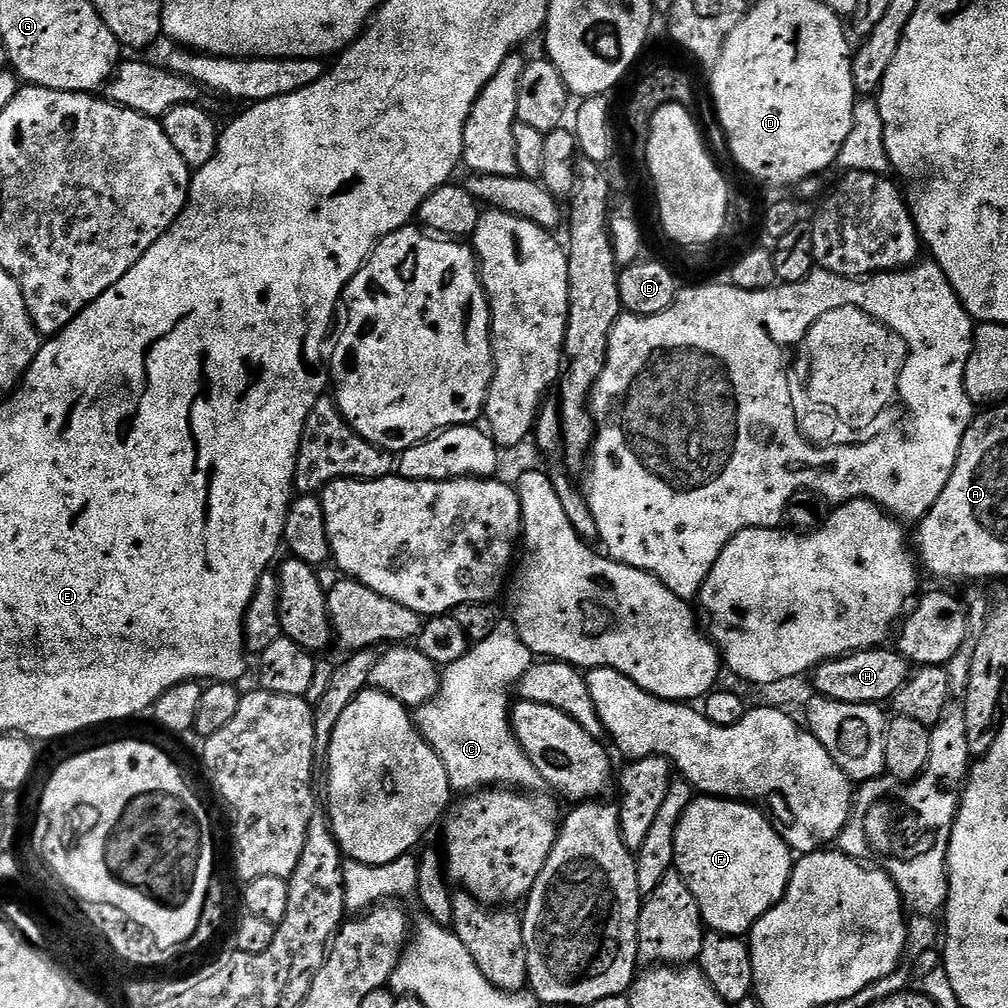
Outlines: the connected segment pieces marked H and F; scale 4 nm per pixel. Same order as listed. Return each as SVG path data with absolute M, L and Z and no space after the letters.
M888 647L867 648L861 652L839 656L836 660L825 660L814 670L815 691L828 700L851 704L883 705L891 701L892 696L898 694L898 690L902 690L902 686L908 680L910 665L908 659L895 647Z
M707 794L697 795L686 806L674 838L674 854L675 871L690 886L705 925L711 931L739 937L751 932L758 918L784 897L794 863L794 853L780 835L779 827L755 803Z

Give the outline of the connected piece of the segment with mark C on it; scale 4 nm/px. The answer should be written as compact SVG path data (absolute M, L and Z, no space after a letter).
M498 626L490 634L490 638L472 644L468 653L458 658L458 662L447 665L442 672L440 693L421 708L415 709L416 728L424 741L436 751L442 766L446 766L450 786L457 793L471 794L493 786L507 786L512 790L527 790L536 794L539 793L536 792L539 788L545 787L542 774L534 770L534 762L530 762L512 730L510 700L504 697L508 692L508 684L519 685L520 679L528 673L533 663L532 651L522 642L516 629L511 626Z

